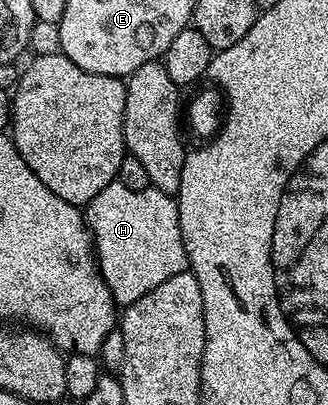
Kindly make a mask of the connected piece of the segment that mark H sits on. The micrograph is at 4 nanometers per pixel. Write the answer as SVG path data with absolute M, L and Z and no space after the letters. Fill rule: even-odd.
M117 181L109 183L85 208L86 225L94 237L96 258L119 304L140 301L156 285L187 270L175 196L149 186L137 191Z

